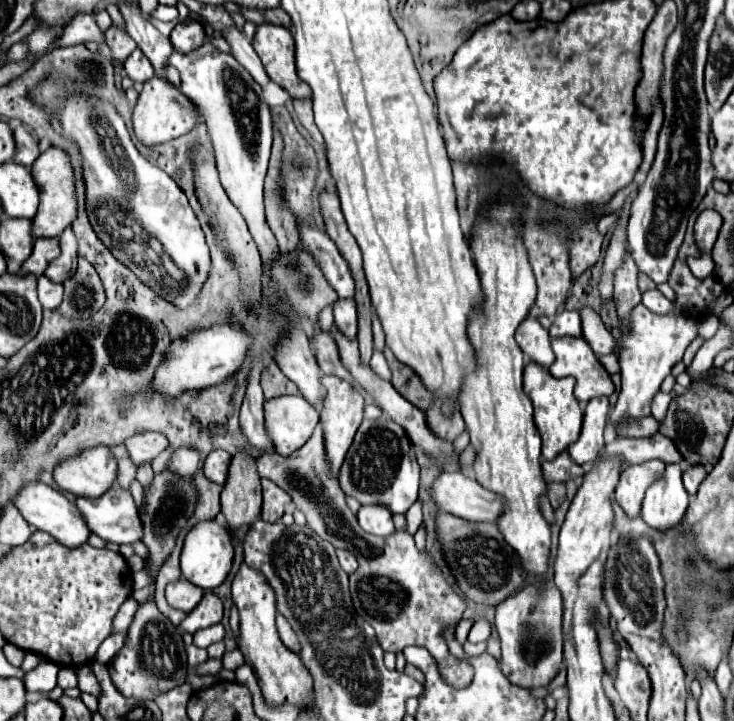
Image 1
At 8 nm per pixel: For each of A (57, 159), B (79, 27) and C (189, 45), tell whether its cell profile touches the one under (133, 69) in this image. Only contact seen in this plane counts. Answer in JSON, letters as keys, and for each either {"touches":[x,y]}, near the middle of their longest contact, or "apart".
{"A":"apart","B":"apart","C":"apart"}

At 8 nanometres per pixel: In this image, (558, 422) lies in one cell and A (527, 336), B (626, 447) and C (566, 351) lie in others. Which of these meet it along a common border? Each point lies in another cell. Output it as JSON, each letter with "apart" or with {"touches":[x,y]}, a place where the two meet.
{"A":{"touches":[537,363]},"B":"apart","C":{"touches":[573,387]}}

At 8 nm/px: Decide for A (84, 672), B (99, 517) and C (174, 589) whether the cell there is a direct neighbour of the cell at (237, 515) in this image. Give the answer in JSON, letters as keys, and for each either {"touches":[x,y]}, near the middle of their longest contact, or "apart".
{"A":"apart","B":"apart","C":"apart"}

